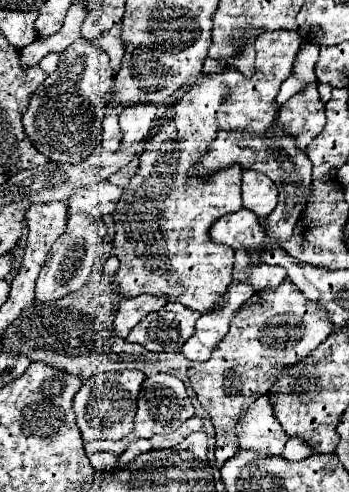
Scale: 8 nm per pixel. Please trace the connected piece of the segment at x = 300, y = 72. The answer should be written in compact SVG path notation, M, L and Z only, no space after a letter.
M303 43L297 53L297 59L295 59L289 79L280 87L279 95L277 95L279 105L283 105L286 100L291 99L295 93L305 89L307 85L317 83L317 77L315 77L317 59L319 59L319 45Z

